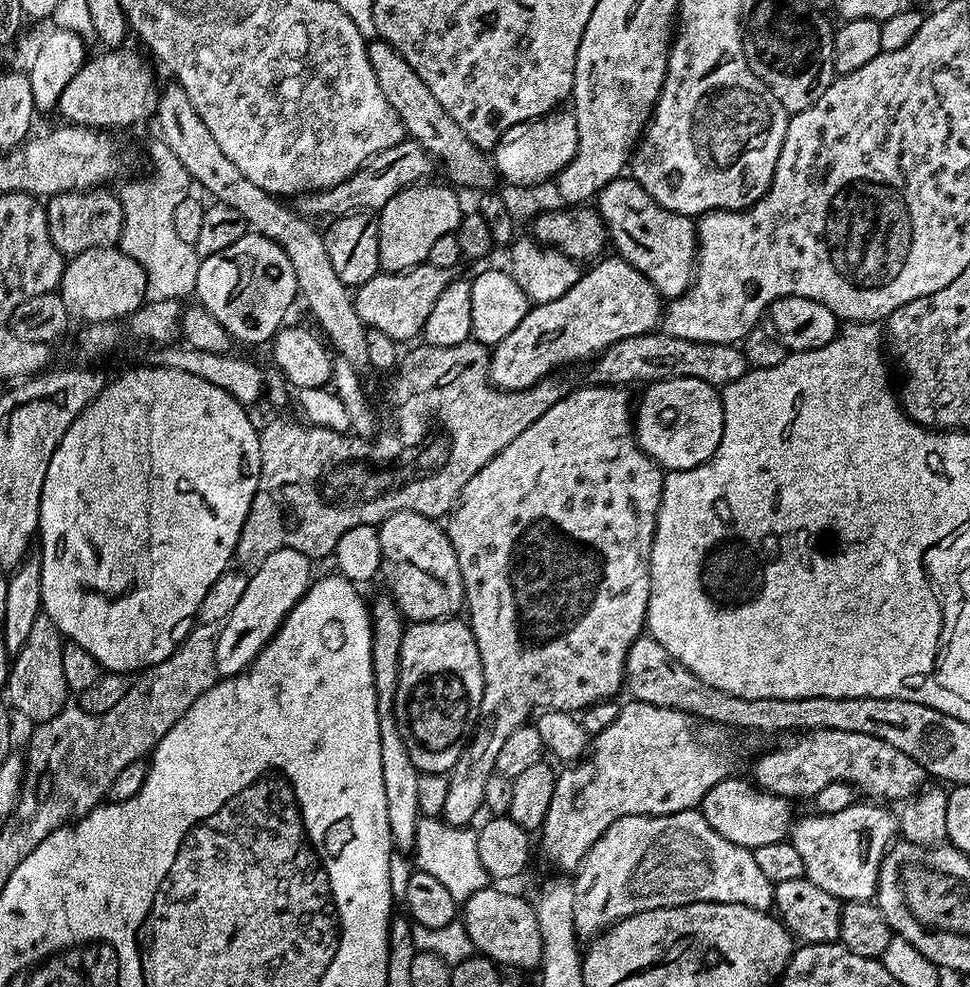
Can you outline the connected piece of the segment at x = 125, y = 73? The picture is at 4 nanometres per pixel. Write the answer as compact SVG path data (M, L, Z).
M104 50L101 56L94 55L85 60L83 66L70 79L70 84L62 92L58 112L70 124L78 124L82 128L99 128L101 130L120 130L128 128L139 120L151 121L156 114L156 104L160 101L161 89L156 88L156 76L152 68L140 56L125 50Z

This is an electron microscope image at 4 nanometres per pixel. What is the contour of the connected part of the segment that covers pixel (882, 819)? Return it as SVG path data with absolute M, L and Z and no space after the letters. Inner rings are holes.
M857 802L846 806L846 810L838 810L837 812L825 812L823 814L811 814L812 816L804 816L795 821L794 827L790 833L792 845L798 850L798 854L802 854L802 862L804 863L804 874L810 882L814 882L814 886L822 886L822 890L826 890L826 894L834 894L842 902L849 900L867 900L871 901L876 894L876 887L880 881L880 863L884 861L884 855L887 854L889 848L892 847L897 839L900 830L900 821L895 811L891 812L891 807L881 806L876 802Z

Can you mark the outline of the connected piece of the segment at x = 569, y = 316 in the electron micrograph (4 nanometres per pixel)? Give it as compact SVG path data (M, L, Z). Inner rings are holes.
M608 255L597 259L589 272L581 271L578 282L562 298L529 307L526 318L494 345L488 375L496 387L505 392L529 388L563 369L563 364L591 361L614 342L651 332L661 323L662 297L650 278L634 270L621 256Z

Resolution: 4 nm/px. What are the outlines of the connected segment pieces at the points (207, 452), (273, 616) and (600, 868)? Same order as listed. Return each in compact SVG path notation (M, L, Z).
M153 366L143 367L132 368L129 372L122 373L117 380L109 379L98 394L98 398L94 398L94 402L90 402L86 406L86 410L82 410L82 414L78 414L78 418L68 427L66 434L62 434L62 438L46 466L46 482L42 482L42 498L40 499L40 527L38 529L38 548L40 544L40 549L38 549L38 555L42 570L43 615L48 616L54 622L54 626L58 626L65 641L82 646L82 650L90 650L90 654L94 654L94 658L98 658L101 669L112 674L136 672L139 668L154 666L166 658L170 658L170 654L174 654L174 650L184 641L184 637L188 635L188 630L194 623L196 613L200 611L202 598L206 598L206 590L210 590L210 586L214 586L214 582L218 582L220 575L229 571L230 565L233 563L234 549L238 546L238 538L242 534L246 514L254 502L254 494L258 490L258 478L260 477L260 434L257 425L252 425L251 418L244 413L247 412L245 405L239 404L226 390L203 381L202 378L195 377L194 374Z
M283 548L274 550L274 554L256 565L248 576L246 594L242 594L238 606L234 606L226 626L222 626L222 634L218 634L216 671L221 677L246 672L260 651L272 641L272 636L280 629L288 612L294 610L312 583L312 564L313 561L306 554L293 548Z
M699 810L675 812L669 816L627 816L614 822L604 831L602 838L598 838L598 842L594 842L594 846L586 854L586 858L580 862L579 869L574 876L574 887L576 890L576 930L581 937L588 936L587 938L599 936L601 932L611 928L617 920L625 920L635 912L645 912L655 908L673 908L674 906L709 900L710 902L726 902L727 904L745 904L759 912L768 912L774 904L774 886L770 882L770 878L766 878L766 874L762 874L762 869L754 863L752 849L743 848L722 838L722 834L718 834L718 830L714 830L710 826L710 822L706 822L704 813Z

